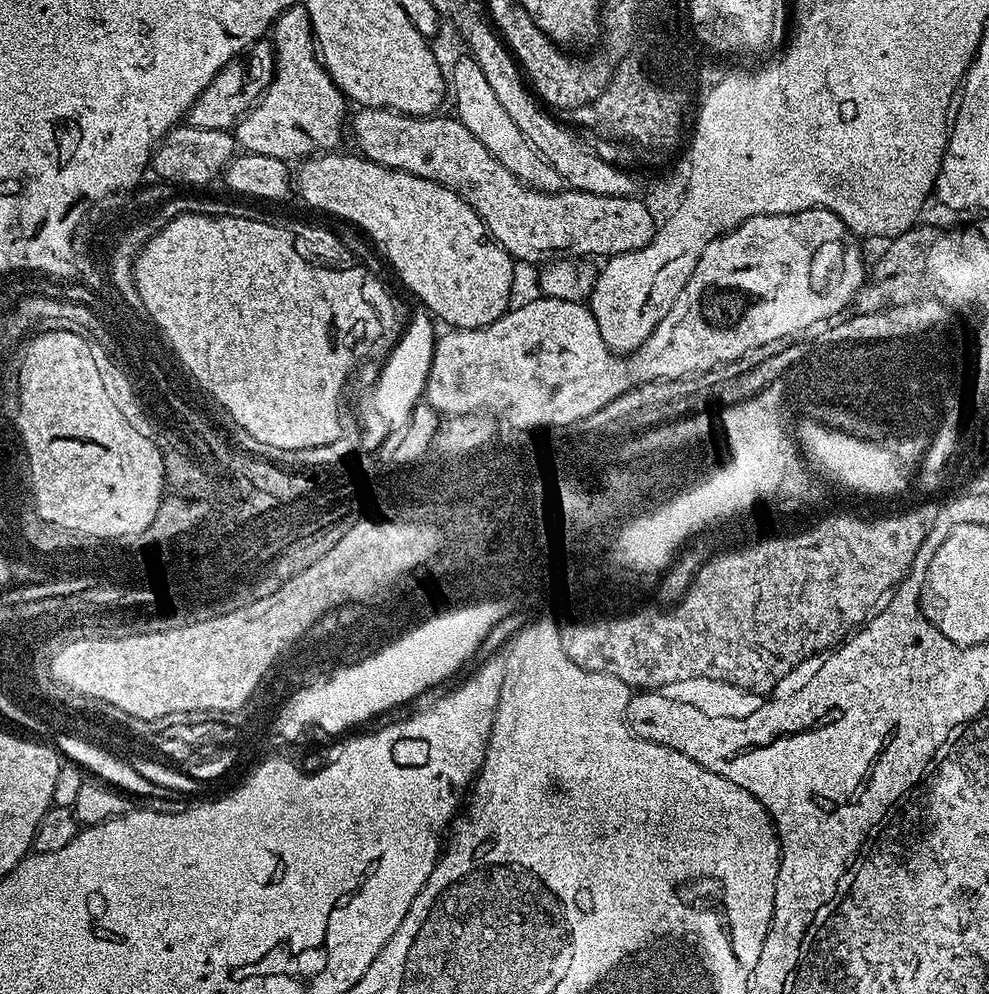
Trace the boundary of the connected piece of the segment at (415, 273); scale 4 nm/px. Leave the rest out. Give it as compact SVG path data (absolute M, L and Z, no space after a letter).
M333 150L317 154L299 165L298 192L300 188L301 198L310 207L357 224L384 251L385 258L392 263L401 282L420 299L419 303L437 321L445 320L449 329L484 328L509 311L513 303L514 261L506 249L489 236L488 227L480 215L453 188L421 176L387 168L372 160L365 160L359 154L343 156L342 153L343 151Z

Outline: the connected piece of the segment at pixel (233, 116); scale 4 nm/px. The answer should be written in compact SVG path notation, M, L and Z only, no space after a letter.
M271 39L257 40L247 56L248 61L244 64L244 73L241 76L239 63L227 64L210 82L210 86L202 94L198 94L198 98L192 103L192 108L186 117L189 125L201 127L202 130L229 131L235 129L238 121L260 101L274 75L274 49Z

